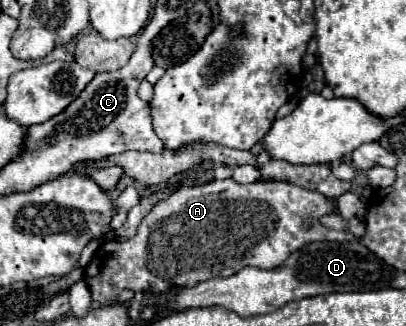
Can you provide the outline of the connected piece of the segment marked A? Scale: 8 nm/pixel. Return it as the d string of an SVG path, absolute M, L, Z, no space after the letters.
M227 178L227 180L213 180L203 186L181 186L177 192L171 192L165 200L153 206L153 210L141 220L141 226L131 240L103 242L101 248L95 252L95 256L103 256L103 250L113 250L113 254L105 260L105 264L101 262L101 266L91 260L91 264L85 268L85 282L89 284L91 296L95 302L111 304L115 302L117 294L123 288L133 290L133 292L163 294L163 292L169 292L173 286L191 288L197 282L203 282L209 278L233 276L237 270L245 266L277 268L279 264L287 260L291 252L315 240L329 240L329 242L355 240L351 232L337 232L337 230L325 228L319 222L319 216L333 212L333 210L335 210L333 204L319 192L305 190L301 186L295 186L289 182L277 182L277 180L257 180L253 184L237 184L233 178Z

